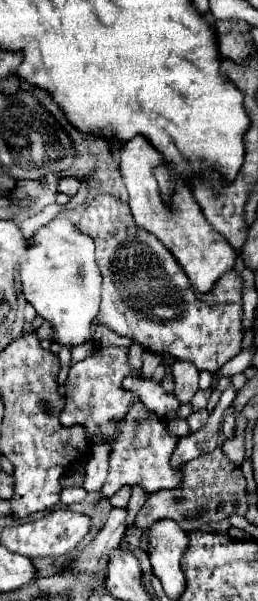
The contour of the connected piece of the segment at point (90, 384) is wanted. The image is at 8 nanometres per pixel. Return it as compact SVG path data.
M98 346L86 360L72 364L66 380L66 408L60 414L60 424L84 426L86 438L92 444L108 444L108 478L102 486L104 496L116 494L122 486L140 486L146 494L156 490L170 490L182 484L182 470L170 464L178 436L168 432L166 422L148 410L134 392L122 388L126 376L140 376L128 364L128 348Z

